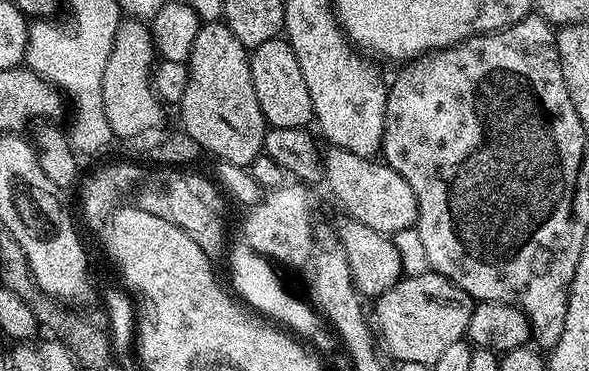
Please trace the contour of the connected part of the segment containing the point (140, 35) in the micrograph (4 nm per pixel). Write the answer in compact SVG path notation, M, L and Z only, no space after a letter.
M132 17L126 18L115 33L114 47L107 59L103 75L103 107L110 122L112 134L124 141L135 137L135 133L155 130L166 122L163 104L153 90L153 69L155 48L153 32L144 22Z

